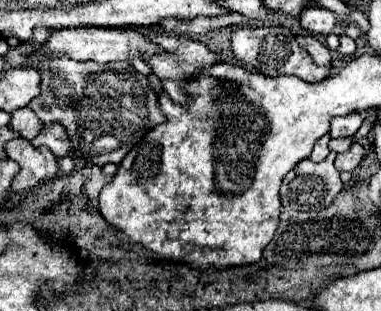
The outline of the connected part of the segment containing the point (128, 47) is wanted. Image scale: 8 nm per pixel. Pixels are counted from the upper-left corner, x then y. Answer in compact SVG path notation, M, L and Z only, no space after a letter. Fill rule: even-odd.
M65 28L55 30L49 40L43 44L43 48L37 52L41 56L69 56L73 60L95 60L95 62L115 62L115 60L131 60L131 58L151 58L161 54L163 48L153 44L149 38L139 34L137 30L119 30L119 28Z

